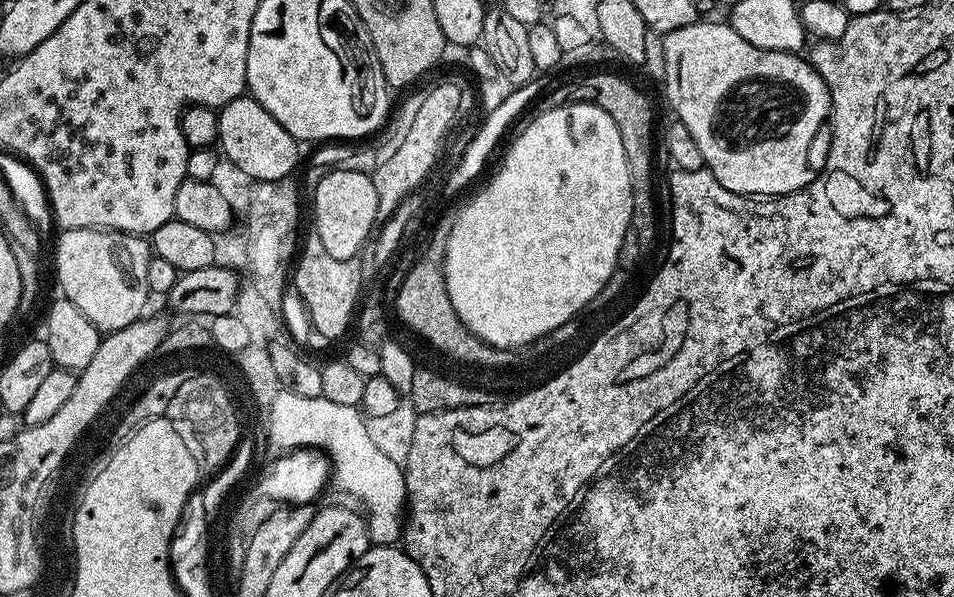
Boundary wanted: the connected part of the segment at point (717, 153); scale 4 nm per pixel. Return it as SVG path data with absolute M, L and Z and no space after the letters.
M697 22L690 26L682 26L678 30L667 33L663 37L664 42L664 92L668 95L668 104L673 108L675 119L680 120L690 130L690 134L697 144L698 150L702 150L704 167L711 172L714 178L722 186L726 186L728 192L742 194L746 198L783 198L791 192L799 192L805 188L814 175L813 169L808 169L808 151L812 148L812 139L820 132L820 127L825 127L830 116L832 106L832 94L828 83L818 74L815 63L803 60L803 55L795 52L779 52L778 50L762 50L758 46L750 46L746 38L742 38L727 23L703 24Z

